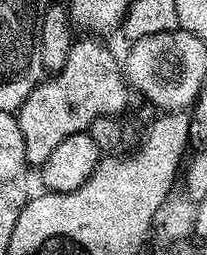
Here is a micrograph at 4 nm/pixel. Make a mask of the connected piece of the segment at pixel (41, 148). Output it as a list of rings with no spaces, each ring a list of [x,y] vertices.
[[[82,38],[86,39],[80,40],[79,43],[78,40],[71,42],[70,52],[64,65],[51,74],[54,75],[51,79],[43,78],[38,86],[32,89],[32,93],[28,93],[26,100],[17,109],[20,137],[24,137],[24,153],[31,165],[40,165],[44,161],[48,161],[48,157],[52,157],[52,149],[56,149],[56,145],[60,145],[60,141],[73,135],[89,132],[96,115],[121,116],[131,106],[132,91],[123,76],[119,60],[114,60],[113,53],[102,44],[101,38]]]

